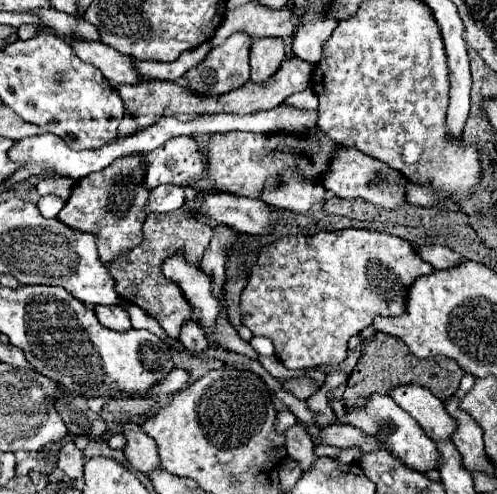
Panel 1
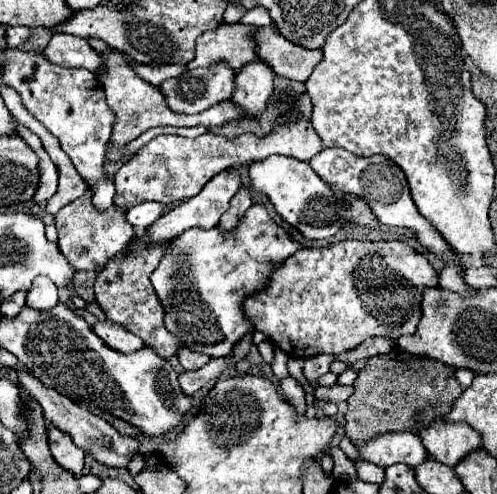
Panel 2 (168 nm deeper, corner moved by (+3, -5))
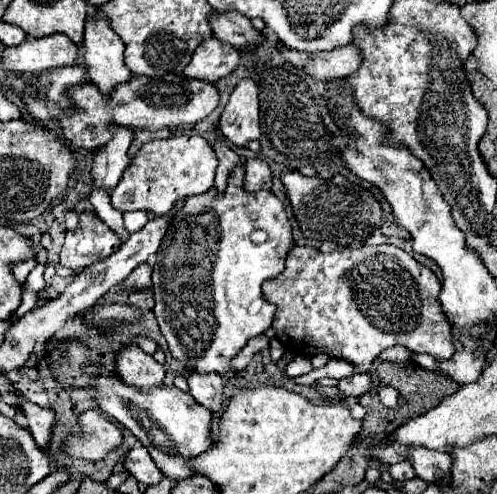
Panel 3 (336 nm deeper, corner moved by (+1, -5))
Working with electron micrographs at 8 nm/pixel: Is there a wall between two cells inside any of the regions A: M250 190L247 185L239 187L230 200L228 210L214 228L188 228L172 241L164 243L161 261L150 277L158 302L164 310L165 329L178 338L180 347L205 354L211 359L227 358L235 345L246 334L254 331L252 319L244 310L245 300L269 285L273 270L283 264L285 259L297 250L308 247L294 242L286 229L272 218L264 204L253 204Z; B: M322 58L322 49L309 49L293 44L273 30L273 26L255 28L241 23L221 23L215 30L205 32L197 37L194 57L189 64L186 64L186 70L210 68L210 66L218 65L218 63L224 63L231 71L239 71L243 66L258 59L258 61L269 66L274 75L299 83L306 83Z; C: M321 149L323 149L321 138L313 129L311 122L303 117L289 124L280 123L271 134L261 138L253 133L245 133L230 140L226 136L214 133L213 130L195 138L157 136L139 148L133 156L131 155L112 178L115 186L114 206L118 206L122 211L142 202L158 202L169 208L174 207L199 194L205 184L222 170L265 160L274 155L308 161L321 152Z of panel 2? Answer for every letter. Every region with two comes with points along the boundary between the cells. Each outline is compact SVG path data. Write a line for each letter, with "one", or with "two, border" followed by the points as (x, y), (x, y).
A: two, border (252, 203), (231, 229), (223, 229), (217, 225)
B: two, border (255, 28), (250, 32), (250, 36), (257, 58)
C: one

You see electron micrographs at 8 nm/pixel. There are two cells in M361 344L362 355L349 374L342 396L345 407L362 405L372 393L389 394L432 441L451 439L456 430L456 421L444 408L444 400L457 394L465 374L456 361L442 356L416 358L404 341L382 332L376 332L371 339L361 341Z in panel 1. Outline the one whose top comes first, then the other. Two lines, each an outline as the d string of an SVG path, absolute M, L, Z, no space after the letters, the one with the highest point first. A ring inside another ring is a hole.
M376 332L371 339L361 341L361 344L362 355L360 355L352 373L349 374L345 386L346 391L344 391L341 400L346 408L351 405L362 405L372 393L389 394L394 387L404 384L422 385L442 402L457 394L465 371L456 364L456 361L442 356L416 358L404 341L382 332Z
M404 384L394 387L389 395L432 441L451 439L456 430L455 418L447 413L444 402L430 390L418 384Z

